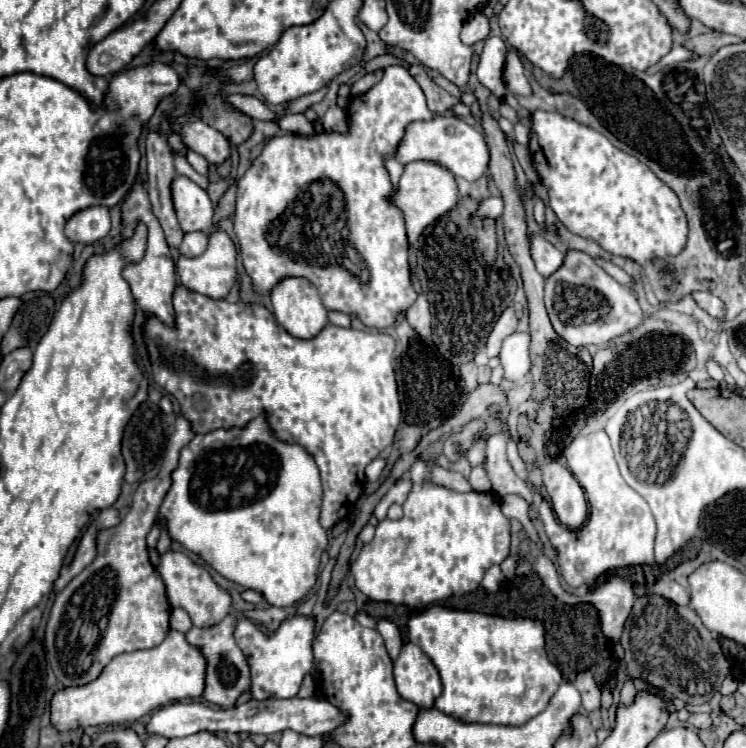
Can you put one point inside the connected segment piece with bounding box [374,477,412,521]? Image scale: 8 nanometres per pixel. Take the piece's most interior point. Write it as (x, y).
(398, 492)

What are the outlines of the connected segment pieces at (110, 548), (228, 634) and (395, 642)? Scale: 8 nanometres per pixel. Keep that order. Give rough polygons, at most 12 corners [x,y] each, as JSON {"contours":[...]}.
{"contours":[[[176,415],[156,479],[100,533],[54,599],[46,657],[64,687],[168,633],[150,533],[180,449]],[[228,615],[208,629],[192,627],[188,643],[206,661],[204,699],[234,707],[250,689],[250,667]],[[380,619],[376,629],[384,637],[388,655],[398,657],[402,637],[392,621]]]}

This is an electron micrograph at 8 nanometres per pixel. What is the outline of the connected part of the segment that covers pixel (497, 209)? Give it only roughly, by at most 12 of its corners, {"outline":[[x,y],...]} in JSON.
{"outline":[[500,197],[478,201],[474,215],[478,219],[498,219],[504,203]]}

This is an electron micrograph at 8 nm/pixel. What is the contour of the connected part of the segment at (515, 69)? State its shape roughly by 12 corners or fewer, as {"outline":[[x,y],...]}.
{"outline":[[516,49],[508,51],[502,79],[514,95],[532,95]]}

